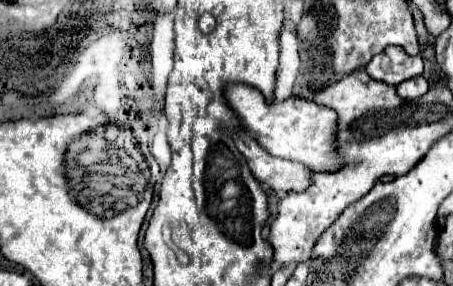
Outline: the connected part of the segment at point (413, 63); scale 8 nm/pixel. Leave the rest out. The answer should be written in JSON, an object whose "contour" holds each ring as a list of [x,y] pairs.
{"contour":[[[389,46],[385,54],[373,56],[373,60],[367,64],[367,72],[375,80],[397,86],[403,80],[423,74],[423,60],[421,56],[405,54],[405,50],[401,50],[399,46]]]}

